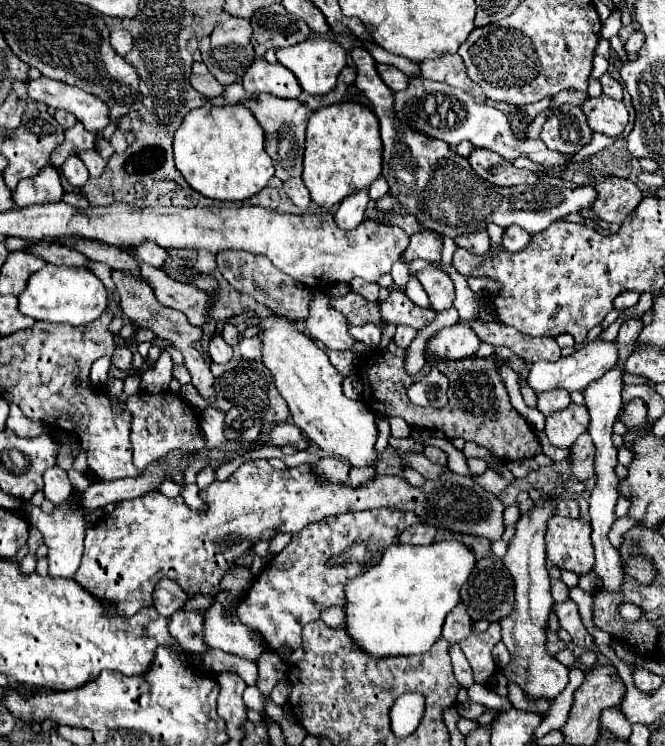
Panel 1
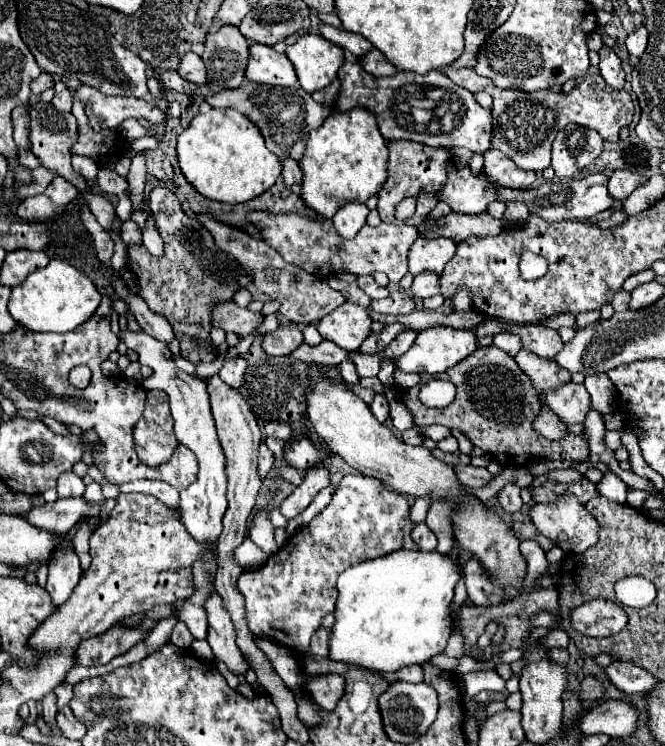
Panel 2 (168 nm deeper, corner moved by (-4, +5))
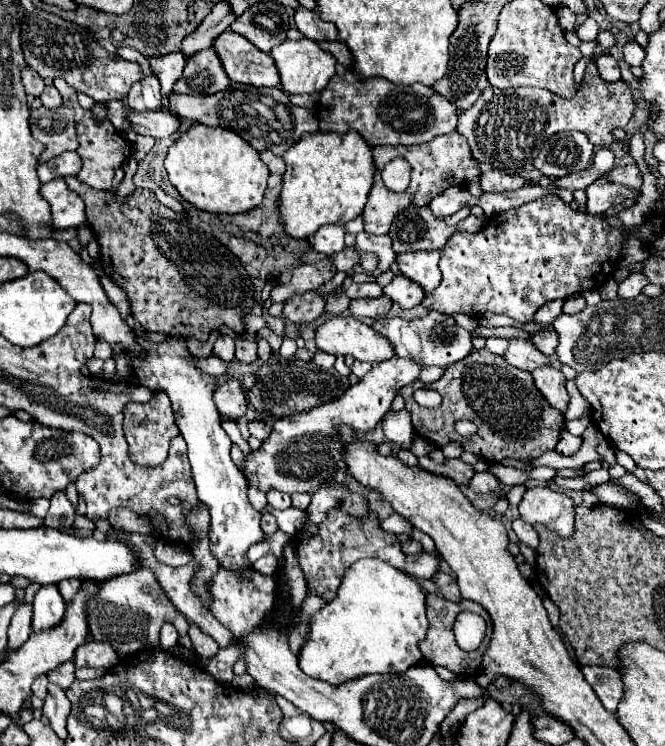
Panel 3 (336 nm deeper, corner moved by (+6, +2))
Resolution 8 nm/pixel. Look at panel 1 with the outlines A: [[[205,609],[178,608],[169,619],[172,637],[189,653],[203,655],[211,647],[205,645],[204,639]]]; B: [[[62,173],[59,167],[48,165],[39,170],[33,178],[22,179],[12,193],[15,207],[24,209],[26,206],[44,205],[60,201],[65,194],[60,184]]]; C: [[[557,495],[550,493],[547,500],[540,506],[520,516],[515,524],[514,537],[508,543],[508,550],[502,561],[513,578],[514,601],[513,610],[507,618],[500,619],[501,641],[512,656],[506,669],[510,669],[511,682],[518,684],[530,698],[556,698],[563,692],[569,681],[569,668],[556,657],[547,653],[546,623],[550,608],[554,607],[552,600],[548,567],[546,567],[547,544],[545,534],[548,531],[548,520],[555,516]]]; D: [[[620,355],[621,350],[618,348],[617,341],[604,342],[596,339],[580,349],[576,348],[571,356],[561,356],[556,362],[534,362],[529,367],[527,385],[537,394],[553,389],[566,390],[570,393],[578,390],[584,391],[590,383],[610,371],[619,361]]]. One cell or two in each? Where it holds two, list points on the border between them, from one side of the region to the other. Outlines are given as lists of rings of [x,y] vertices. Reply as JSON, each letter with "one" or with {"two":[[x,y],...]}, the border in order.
{"A":"one","B":"one","C":"one","D":"one"}

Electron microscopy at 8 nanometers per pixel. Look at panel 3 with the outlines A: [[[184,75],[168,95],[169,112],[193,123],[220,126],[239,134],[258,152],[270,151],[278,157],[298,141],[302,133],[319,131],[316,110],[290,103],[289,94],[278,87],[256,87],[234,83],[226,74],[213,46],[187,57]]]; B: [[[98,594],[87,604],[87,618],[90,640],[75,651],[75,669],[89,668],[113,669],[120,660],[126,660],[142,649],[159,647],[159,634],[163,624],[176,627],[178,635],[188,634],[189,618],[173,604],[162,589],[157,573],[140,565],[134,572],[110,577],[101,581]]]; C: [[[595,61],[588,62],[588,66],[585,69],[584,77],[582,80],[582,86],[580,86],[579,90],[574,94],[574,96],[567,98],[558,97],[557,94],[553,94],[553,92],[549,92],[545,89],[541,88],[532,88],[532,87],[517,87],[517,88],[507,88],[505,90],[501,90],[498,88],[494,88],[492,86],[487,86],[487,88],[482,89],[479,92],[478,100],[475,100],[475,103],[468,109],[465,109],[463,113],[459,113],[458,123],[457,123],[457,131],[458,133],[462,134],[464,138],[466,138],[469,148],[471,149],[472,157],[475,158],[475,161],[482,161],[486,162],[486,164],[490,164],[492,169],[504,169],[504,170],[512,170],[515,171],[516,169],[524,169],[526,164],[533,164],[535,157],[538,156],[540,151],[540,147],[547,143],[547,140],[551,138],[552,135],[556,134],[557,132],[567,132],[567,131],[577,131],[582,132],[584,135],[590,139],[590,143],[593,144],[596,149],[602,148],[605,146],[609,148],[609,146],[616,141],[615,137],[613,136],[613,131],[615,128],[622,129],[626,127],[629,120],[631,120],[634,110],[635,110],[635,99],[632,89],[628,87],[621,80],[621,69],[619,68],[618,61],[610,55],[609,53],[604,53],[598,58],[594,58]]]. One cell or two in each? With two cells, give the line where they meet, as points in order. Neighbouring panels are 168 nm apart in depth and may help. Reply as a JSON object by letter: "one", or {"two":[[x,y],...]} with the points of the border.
{"A":{"two":[[231,81],[226,87],[214,93],[173,93]]},"B":{"two":[[91,641],[106,641],[120,659]]},"C":{"two":[[595,61],[597,73],[606,82],[620,80]]}}

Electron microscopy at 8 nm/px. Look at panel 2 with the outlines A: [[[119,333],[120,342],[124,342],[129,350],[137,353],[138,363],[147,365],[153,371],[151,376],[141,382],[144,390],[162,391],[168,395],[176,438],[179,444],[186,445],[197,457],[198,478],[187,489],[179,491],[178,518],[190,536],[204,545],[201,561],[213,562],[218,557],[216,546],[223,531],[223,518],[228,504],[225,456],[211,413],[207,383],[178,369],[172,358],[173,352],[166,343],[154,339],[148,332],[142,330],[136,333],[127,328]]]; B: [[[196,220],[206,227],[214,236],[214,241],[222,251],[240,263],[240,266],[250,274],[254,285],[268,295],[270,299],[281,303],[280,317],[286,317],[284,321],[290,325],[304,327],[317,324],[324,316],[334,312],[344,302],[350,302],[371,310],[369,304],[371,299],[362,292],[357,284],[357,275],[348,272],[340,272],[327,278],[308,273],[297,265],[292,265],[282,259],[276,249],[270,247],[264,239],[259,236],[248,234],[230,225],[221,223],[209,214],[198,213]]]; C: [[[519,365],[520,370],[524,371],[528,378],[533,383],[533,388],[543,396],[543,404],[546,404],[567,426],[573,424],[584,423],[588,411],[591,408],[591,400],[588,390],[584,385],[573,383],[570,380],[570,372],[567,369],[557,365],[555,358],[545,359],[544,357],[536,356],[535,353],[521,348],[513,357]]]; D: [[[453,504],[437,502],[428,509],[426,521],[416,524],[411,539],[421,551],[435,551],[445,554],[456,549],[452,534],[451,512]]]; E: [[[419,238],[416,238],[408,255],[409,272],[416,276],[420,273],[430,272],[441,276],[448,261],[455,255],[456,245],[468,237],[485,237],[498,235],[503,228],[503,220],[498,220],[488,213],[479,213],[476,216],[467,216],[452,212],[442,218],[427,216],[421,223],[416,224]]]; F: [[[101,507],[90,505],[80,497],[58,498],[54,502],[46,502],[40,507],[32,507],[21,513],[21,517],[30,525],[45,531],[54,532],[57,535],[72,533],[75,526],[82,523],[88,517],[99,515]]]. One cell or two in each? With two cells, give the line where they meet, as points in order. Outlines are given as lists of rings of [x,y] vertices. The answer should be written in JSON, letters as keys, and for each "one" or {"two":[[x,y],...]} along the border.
{"A":"one","B":{"two":[[327,278],[327,282],[346,301]]},"C":{"two":[[570,381],[552,387],[542,395]]},"D":{"two":[[425,521],[426,526],[436,538],[437,549]]},"E":{"two":[[419,237],[434,238],[443,236],[451,239],[456,244]]},"F":"one"}

